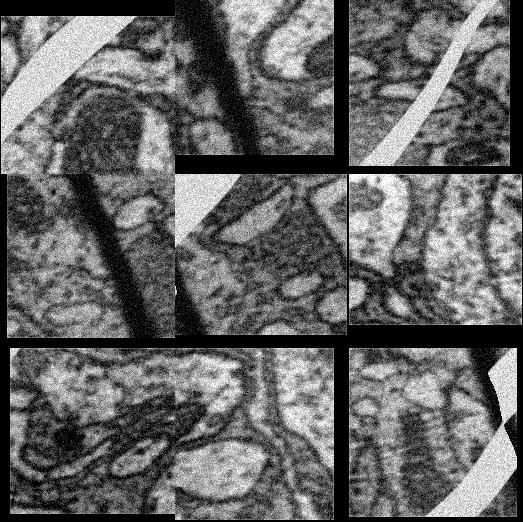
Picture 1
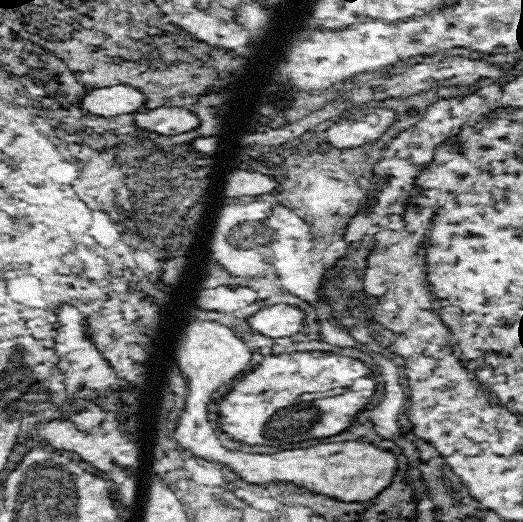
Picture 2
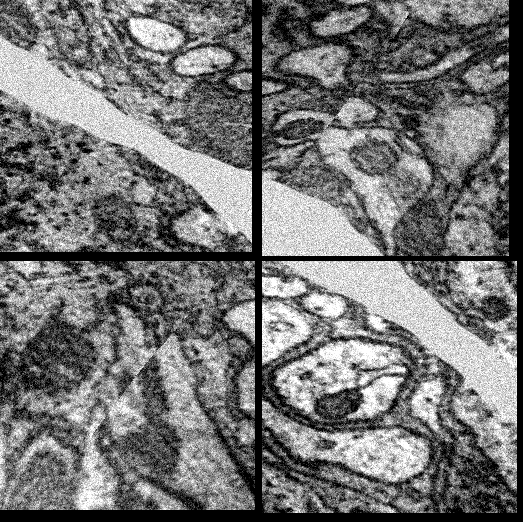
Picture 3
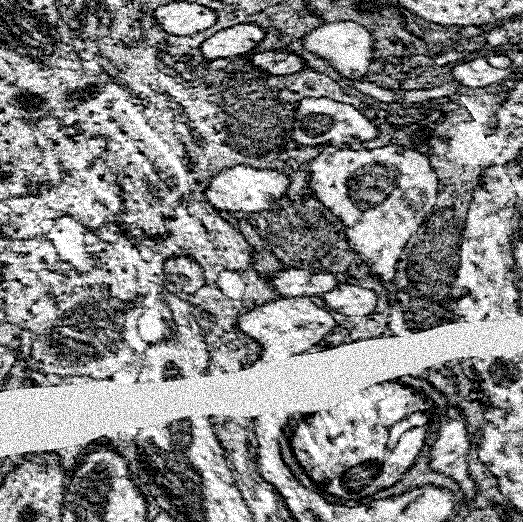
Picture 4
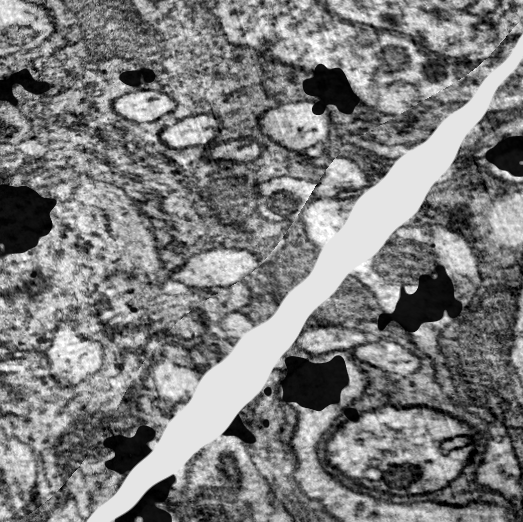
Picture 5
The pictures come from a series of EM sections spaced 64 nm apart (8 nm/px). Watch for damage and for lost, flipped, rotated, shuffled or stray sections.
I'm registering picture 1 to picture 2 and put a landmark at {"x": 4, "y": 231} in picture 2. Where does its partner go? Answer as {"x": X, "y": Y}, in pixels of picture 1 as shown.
{"x": 67, "y": 324}

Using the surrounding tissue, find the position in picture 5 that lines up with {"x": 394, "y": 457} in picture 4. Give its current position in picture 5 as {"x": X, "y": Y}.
{"x": 447, "y": 462}

